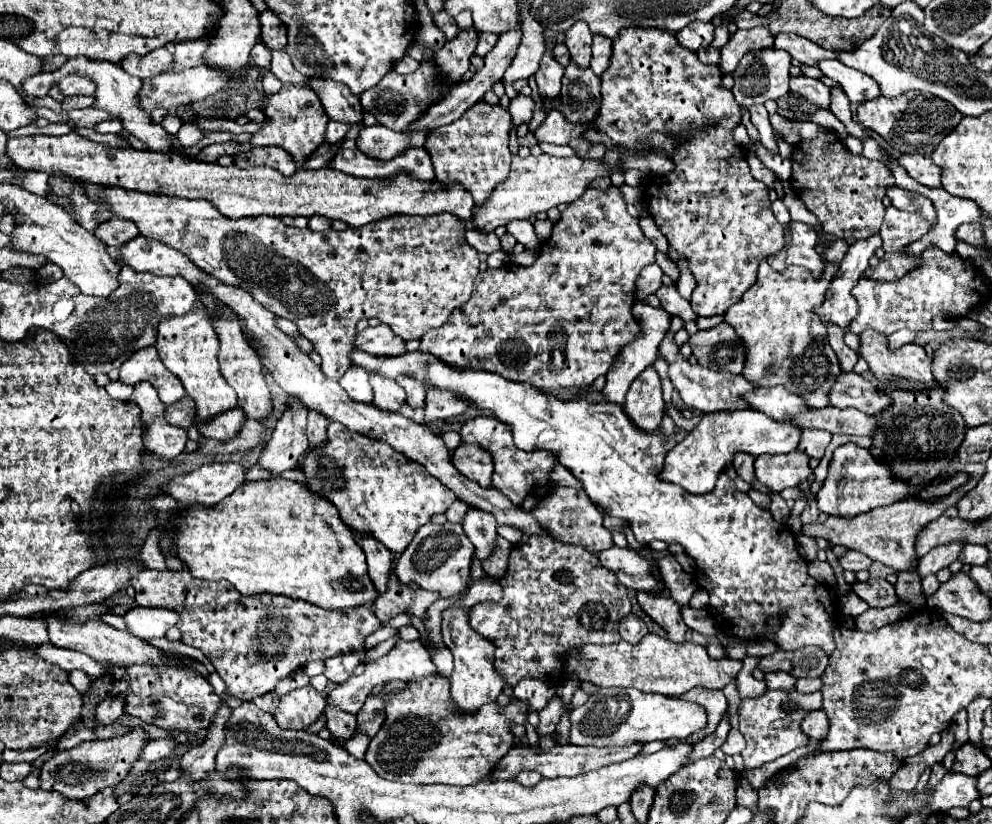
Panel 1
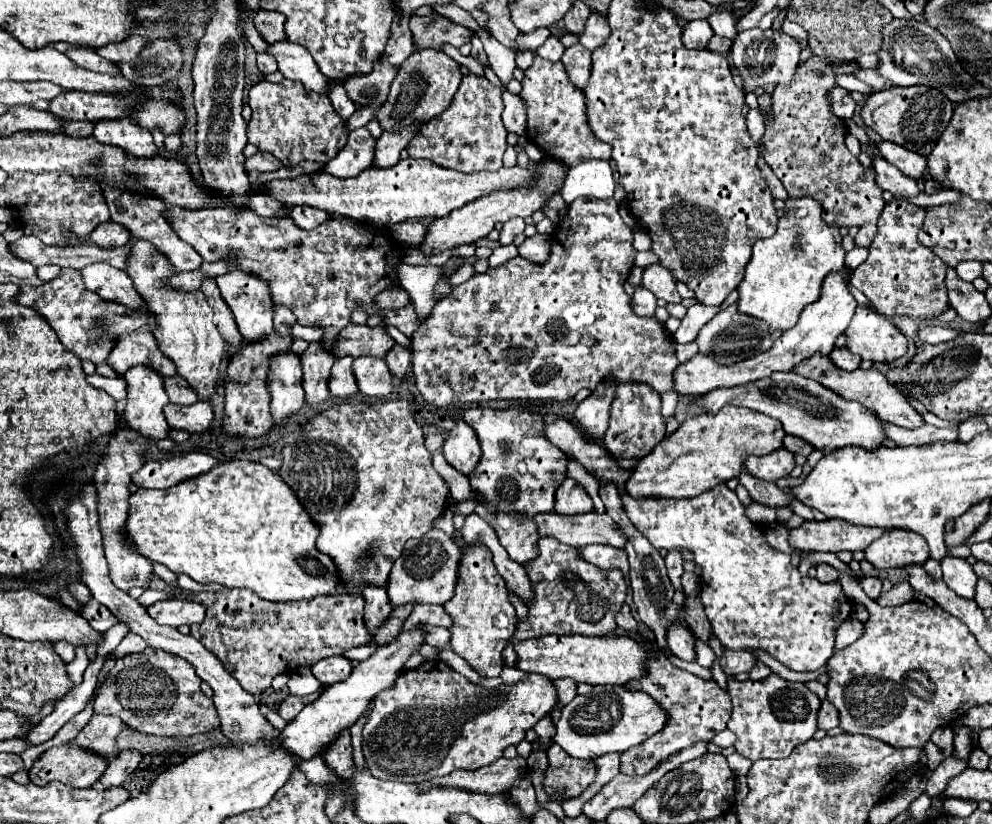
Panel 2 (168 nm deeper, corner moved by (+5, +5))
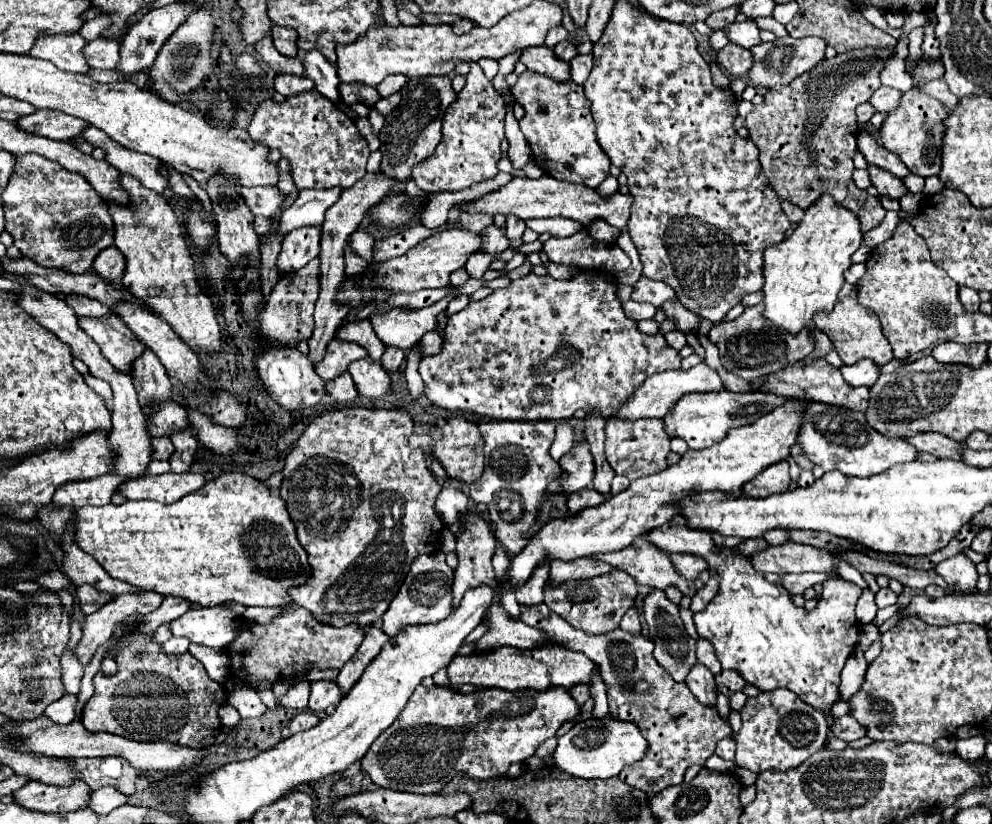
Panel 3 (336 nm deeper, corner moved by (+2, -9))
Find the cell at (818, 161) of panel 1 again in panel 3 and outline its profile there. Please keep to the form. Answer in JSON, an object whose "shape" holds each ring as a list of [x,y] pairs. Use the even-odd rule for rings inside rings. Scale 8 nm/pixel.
{"shape":[[[875,48],[837,54],[797,76],[793,84],[771,88],[765,94],[765,102],[753,108],[745,126],[749,128],[749,138],[761,152],[761,168],[779,198],[805,210],[823,194],[829,194],[859,218],[863,234],[881,224],[885,216],[881,200],[857,188],[851,174],[855,170],[853,154],[859,132],[855,108],[867,102],[881,86],[879,72],[891,54],[893,50]]]}

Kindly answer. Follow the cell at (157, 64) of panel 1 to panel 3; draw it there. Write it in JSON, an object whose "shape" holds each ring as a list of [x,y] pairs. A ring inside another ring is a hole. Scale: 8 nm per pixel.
{"shape":[[[97,38],[93,42],[87,42],[87,46],[83,48],[83,54],[91,68],[117,68],[119,48],[121,44],[117,40]]]}

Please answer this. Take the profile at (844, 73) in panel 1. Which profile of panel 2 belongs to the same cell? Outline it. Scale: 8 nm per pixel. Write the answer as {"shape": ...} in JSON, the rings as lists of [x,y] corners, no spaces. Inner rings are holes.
{"shape":[[[784,18],[784,22],[782,22],[782,32],[786,32],[786,34],[790,34],[790,36],[800,38],[802,48],[806,48],[806,46],[808,46],[808,36],[806,36],[806,30],[804,30],[800,24],[790,22],[790,20],[786,20],[786,18]]]}

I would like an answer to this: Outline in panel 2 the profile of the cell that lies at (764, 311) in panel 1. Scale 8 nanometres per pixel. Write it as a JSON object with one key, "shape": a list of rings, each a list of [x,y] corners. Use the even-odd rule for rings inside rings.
{"shape":[[[788,198],[776,234],[754,244],[750,266],[746,266],[746,276],[738,286],[738,310],[768,322],[772,330],[796,326],[800,312],[820,298],[824,278],[842,270],[844,256],[840,228],[824,222],[822,206],[814,198]]]}

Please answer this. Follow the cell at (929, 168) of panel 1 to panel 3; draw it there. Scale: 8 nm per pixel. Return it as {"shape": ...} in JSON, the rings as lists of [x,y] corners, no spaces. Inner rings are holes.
{"shape":[[[861,132],[857,138],[859,150],[863,152],[865,160],[873,166],[879,166],[883,170],[889,170],[893,176],[897,178],[905,178],[909,174],[909,168],[905,168],[905,164],[901,162],[901,158],[889,150],[885,150],[883,146],[877,144],[877,140],[873,136],[869,136],[867,132]]]}

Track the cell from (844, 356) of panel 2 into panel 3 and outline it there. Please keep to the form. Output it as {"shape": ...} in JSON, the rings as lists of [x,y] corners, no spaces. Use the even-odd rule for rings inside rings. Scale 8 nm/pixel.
{"shape":[[[859,360],[853,366],[841,366],[841,374],[853,386],[873,386],[879,378],[879,366],[873,360]]]}

